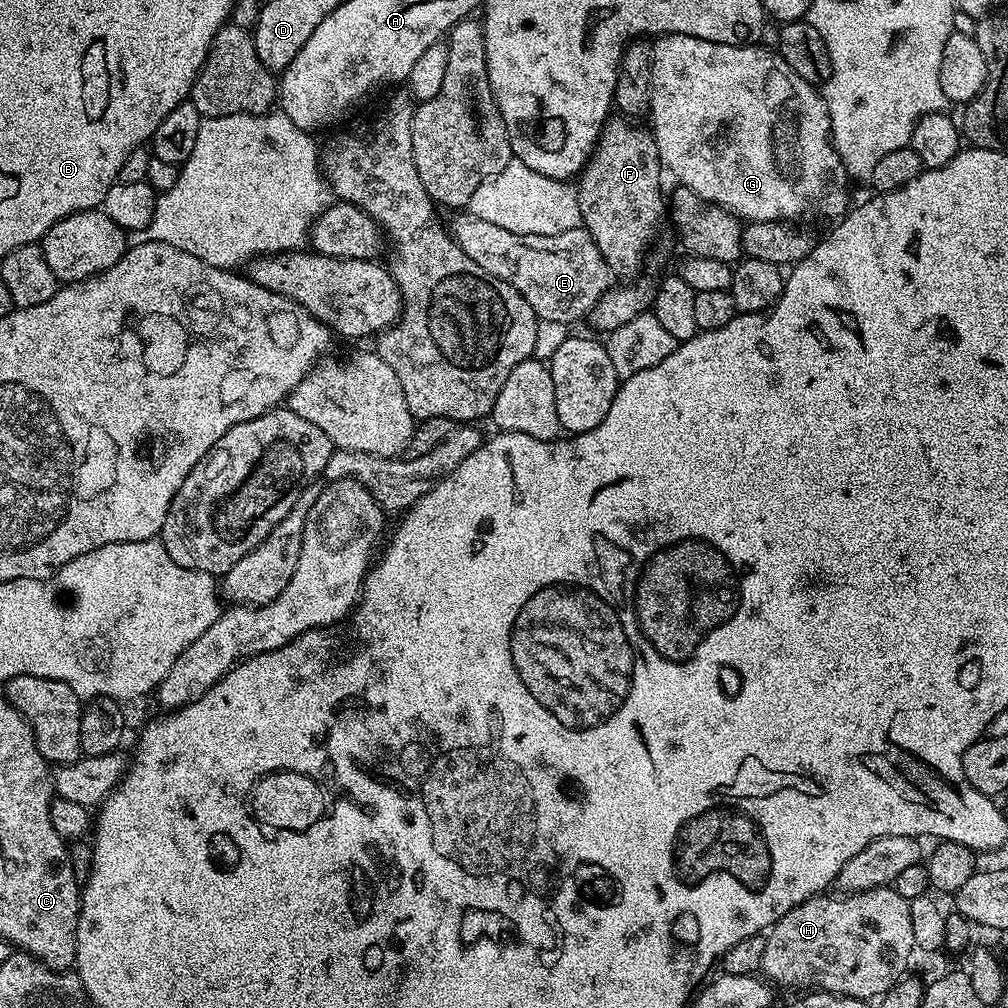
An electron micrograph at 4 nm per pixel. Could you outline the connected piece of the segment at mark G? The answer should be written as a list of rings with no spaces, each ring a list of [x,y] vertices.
[[[669,32],[663,36],[655,37],[652,44],[652,111],[650,113],[650,131],[656,140],[660,163],[677,176],[683,187],[694,190],[700,200],[707,200],[710,204],[722,206],[728,212],[739,216],[741,221],[774,222],[775,220],[799,221],[799,216],[807,212],[821,212],[828,222],[843,217],[849,211],[848,184],[850,177],[844,169],[844,163],[832,145],[832,120],[828,117],[828,105],[818,91],[817,85],[806,82],[806,78],[798,78],[790,66],[786,66],[784,59],[775,51],[765,46],[726,46],[718,42],[710,42],[702,38],[694,38],[686,34]]]

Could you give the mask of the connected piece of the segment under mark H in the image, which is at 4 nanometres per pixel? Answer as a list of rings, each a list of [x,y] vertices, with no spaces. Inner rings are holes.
[[[895,887],[871,888],[851,894],[821,894],[794,906],[779,922],[767,929],[760,972],[773,985],[784,988],[819,990],[838,996],[849,996],[869,1002],[884,996],[909,971],[908,959],[916,948],[910,904],[896,892]]]

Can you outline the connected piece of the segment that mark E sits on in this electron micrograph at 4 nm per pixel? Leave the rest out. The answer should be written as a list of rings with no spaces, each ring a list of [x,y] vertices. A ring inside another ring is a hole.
[[[456,214],[450,220],[452,238],[469,258],[474,258],[482,270],[489,272],[494,278],[506,282],[526,302],[530,302],[530,310],[534,310],[537,321],[548,324],[572,324],[575,320],[583,321],[598,302],[598,298],[610,287],[610,269],[602,258],[598,246],[592,241],[588,229],[581,226],[574,230],[562,230],[558,234],[514,234],[510,230],[502,230],[502,226],[494,226],[494,222],[482,222],[482,218],[467,214]]]

